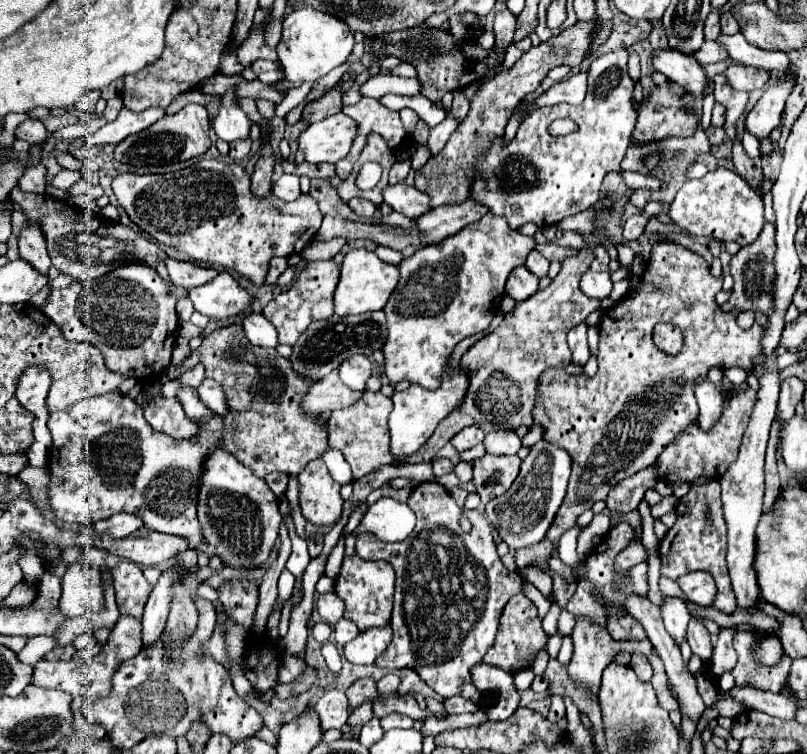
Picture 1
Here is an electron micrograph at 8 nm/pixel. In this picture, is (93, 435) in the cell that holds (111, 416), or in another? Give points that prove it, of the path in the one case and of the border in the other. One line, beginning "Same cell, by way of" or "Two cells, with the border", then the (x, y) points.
Same cell, by way of (108, 427)

